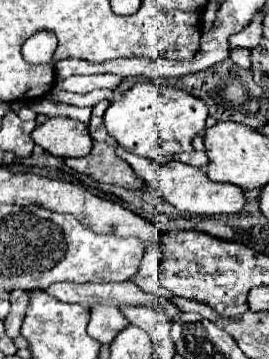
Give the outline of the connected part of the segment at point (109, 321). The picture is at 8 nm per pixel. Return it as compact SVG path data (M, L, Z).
M94 305L90 313L92 317L88 323L88 335L100 343L112 343L118 331L122 331L128 325L124 315L114 305Z

